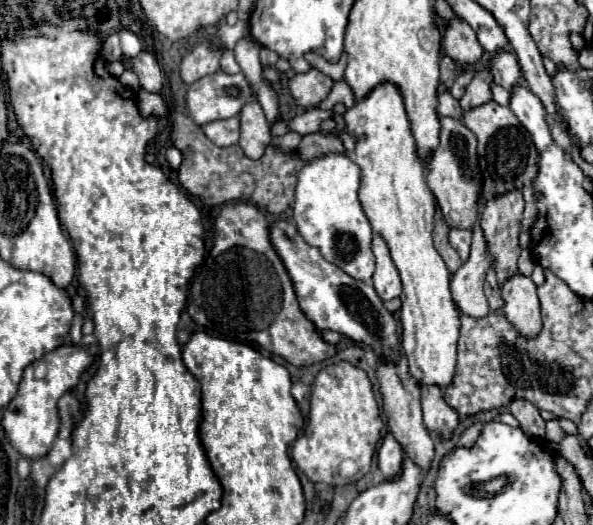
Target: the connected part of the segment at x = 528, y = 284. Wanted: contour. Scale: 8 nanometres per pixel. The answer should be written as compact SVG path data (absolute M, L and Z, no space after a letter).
M527 276L509 278L503 288L503 314L523 338L535 338L541 332L541 308L537 300L537 286Z

